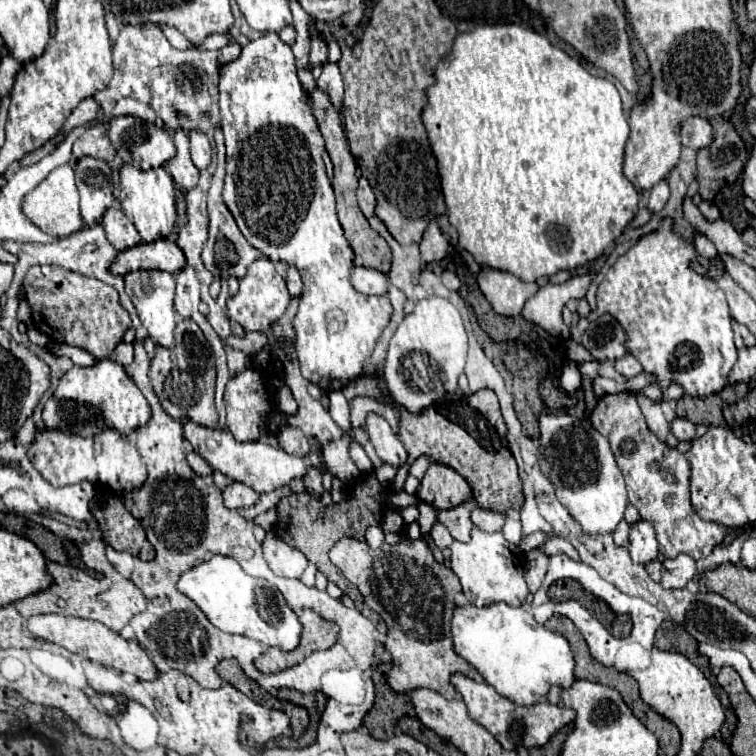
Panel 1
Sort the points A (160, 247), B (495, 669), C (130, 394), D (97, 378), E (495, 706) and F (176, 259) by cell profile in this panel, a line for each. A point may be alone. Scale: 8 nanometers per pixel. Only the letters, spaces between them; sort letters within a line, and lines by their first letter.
A F
B
C D
E

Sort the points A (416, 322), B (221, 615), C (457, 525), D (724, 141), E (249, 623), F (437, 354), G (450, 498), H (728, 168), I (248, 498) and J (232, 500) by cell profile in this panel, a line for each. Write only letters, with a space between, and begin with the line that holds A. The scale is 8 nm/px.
A F
B E
C
D H
G
I J

